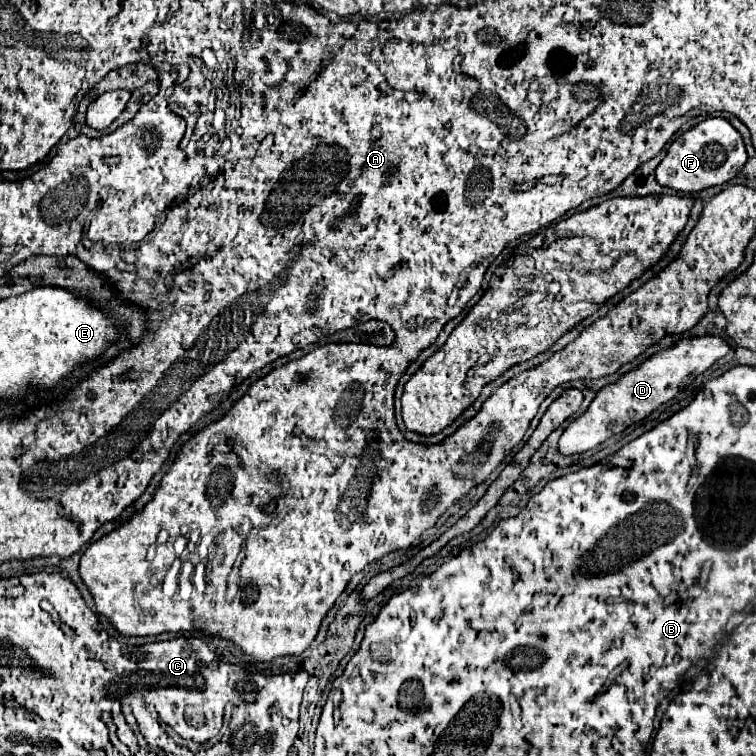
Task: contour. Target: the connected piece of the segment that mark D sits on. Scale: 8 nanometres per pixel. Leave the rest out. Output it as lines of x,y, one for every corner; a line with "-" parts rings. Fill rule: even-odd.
701,335
691,339
679,339
675,345
661,349
659,353
651,355
643,363
639,363
635,369
621,375
619,381
605,385
595,399
591,401
589,409
575,419
565,433
559,439
559,451
563,455
575,455
589,451
603,443
613,433
621,433
627,429
631,419
643,419
649,413
653,413
659,405
667,403
669,399
677,397
677,393
691,385
691,381
707,371
717,359
725,357
729,353
731,345
717,335

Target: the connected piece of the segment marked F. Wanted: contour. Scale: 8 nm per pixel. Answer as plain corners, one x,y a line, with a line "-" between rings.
723,117
705,119
693,129
679,135
667,149
665,159
655,169
657,183
681,193
697,193
701,189
731,181
747,161
741,133

